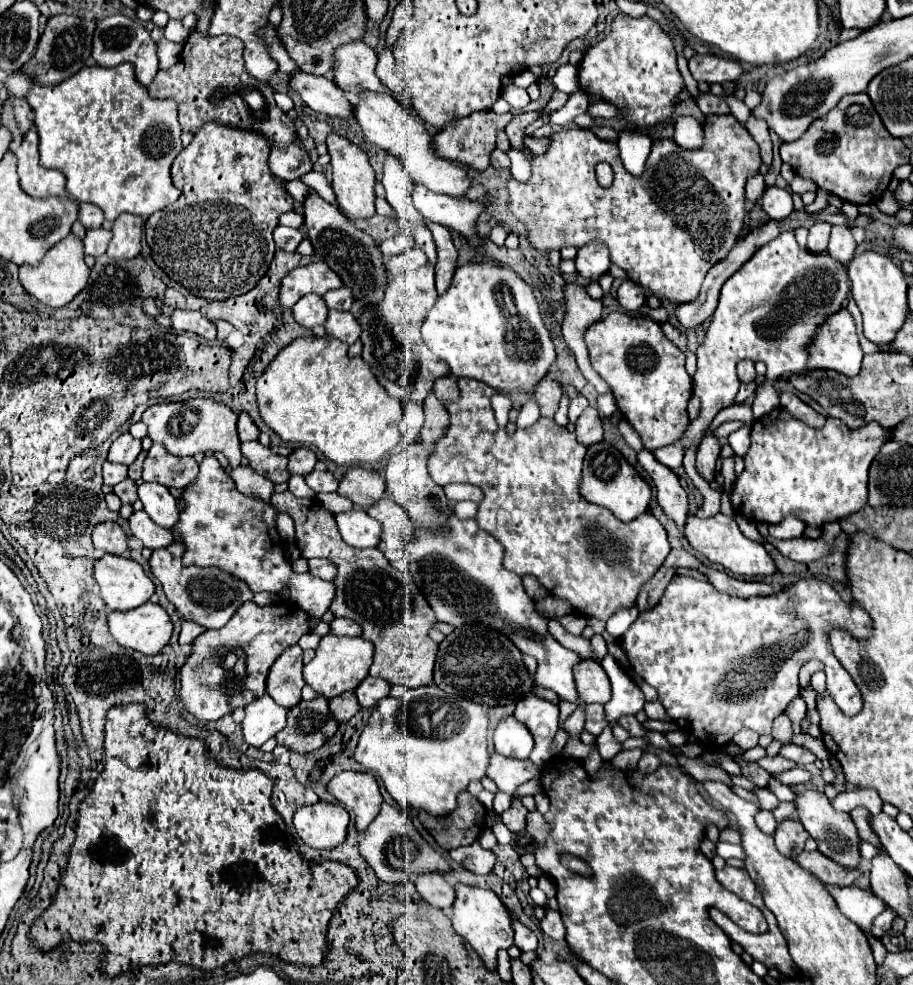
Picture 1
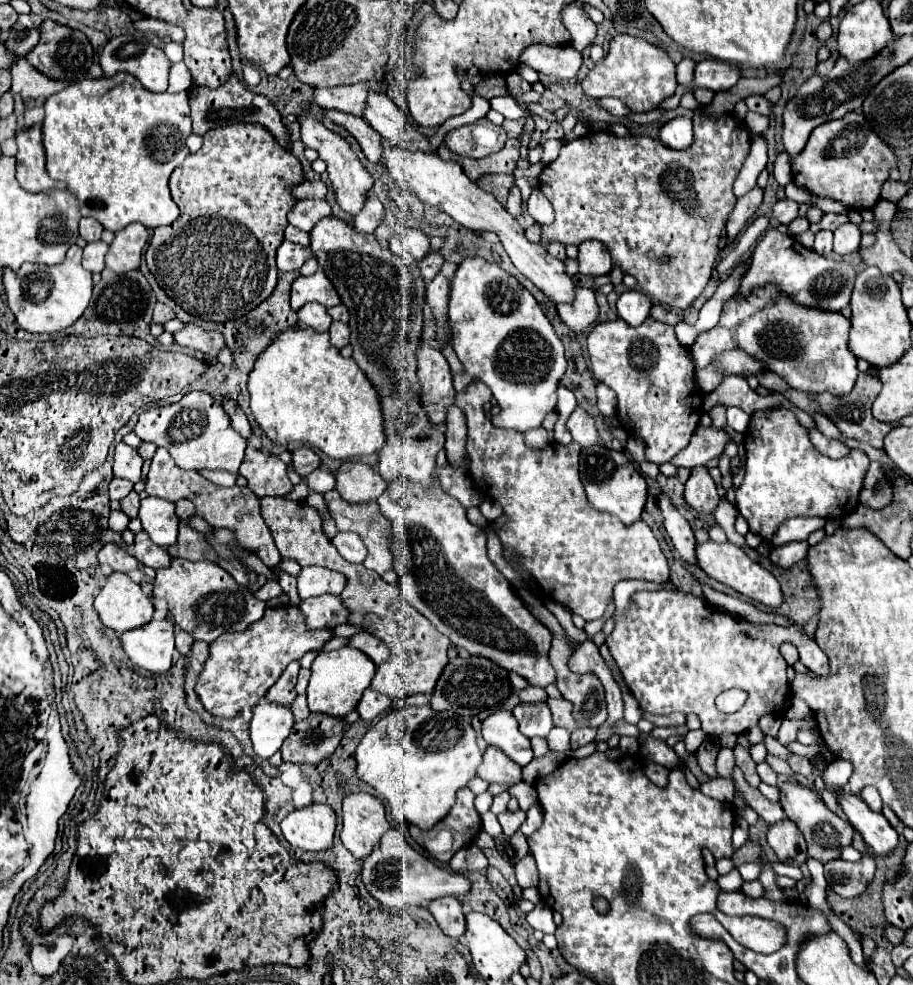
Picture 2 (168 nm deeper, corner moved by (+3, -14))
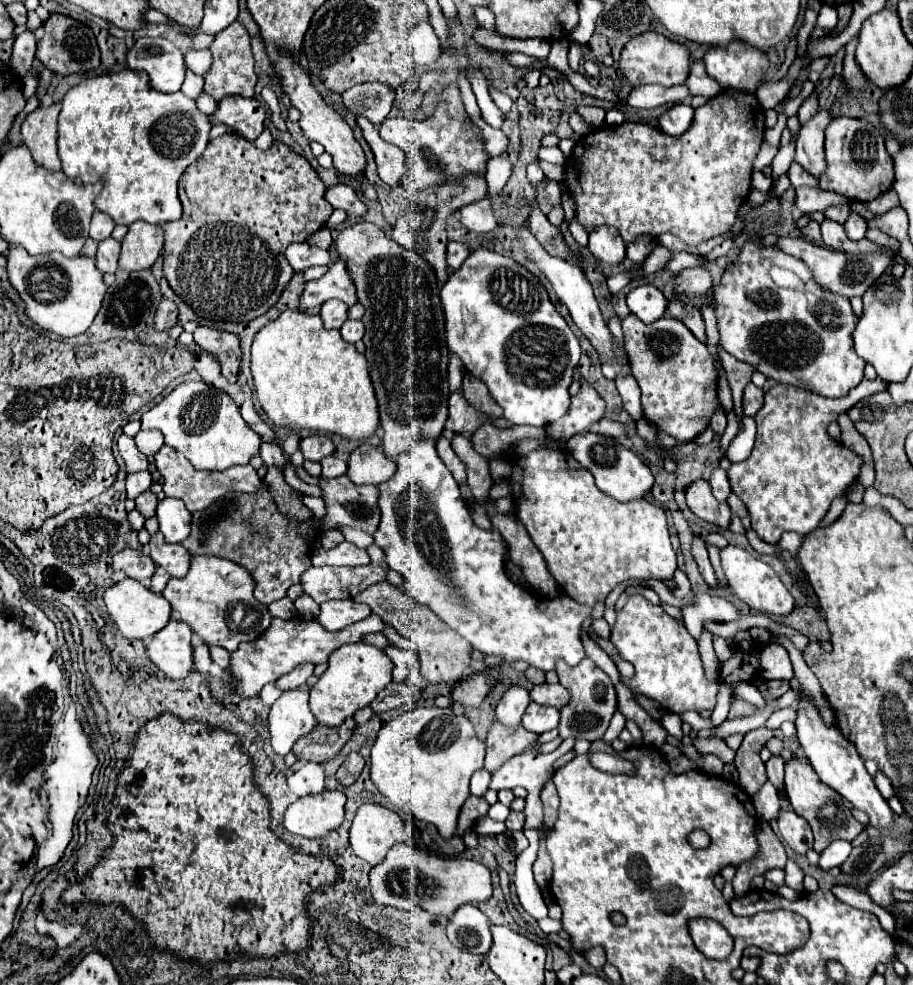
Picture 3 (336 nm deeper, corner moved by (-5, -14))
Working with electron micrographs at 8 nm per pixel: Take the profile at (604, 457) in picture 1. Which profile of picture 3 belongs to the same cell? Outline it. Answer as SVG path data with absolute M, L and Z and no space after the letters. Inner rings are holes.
M593 432L579 434L577 438L567 440L567 450L573 454L573 458L577 458L577 462L581 462L581 466L585 466L593 474L597 488L619 502L641 500L653 488L651 470L643 464L643 460L635 452L623 448L613 438L593 434Z

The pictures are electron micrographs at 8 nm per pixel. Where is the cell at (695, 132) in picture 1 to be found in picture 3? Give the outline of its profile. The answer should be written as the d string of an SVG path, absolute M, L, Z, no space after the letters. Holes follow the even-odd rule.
M679 104L659 118L659 128L669 136L681 136L689 130L691 122L693 122L693 108Z

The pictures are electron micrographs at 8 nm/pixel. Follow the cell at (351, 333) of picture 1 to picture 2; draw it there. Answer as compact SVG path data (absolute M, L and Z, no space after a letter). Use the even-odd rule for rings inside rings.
M333 322L329 328L331 334L331 344L337 348L343 348L349 344L349 326L343 322Z

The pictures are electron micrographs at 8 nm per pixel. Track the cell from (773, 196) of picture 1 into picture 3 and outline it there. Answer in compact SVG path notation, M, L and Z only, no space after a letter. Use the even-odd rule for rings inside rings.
M801 188L797 190L795 196L795 206L803 212L803 214L813 214L813 212L823 212L827 206L835 206L847 202L845 196L839 194L829 194L823 190L809 190L809 188Z

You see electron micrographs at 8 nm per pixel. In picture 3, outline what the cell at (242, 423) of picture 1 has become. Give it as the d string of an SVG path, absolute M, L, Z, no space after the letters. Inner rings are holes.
M197 326L193 336L197 346L211 352L221 362L221 374L229 380L229 384L237 384L237 374L241 368L241 348L237 336L209 326Z

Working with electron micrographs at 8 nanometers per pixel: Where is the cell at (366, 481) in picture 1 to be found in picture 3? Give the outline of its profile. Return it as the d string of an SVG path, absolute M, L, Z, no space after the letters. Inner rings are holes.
M361 444L349 456L347 478L353 484L379 486L381 482L387 482L393 474L395 474L395 462L385 458L381 448Z

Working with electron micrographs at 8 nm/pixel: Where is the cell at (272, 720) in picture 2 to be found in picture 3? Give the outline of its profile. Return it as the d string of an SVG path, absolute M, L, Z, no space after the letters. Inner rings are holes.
M289 690L279 696L269 712L269 734L275 754L285 756L297 738L317 724L309 708L309 692Z

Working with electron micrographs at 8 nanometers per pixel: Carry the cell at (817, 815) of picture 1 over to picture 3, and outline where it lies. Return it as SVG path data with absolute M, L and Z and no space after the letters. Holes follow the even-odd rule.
M791 758L785 764L785 794L787 794L793 810L809 822L813 836L815 836L815 844L813 844L815 852L823 852L835 838L853 842L865 830L865 826L859 824L851 816L851 810L845 808L841 796L835 790L829 790L829 786L825 786L823 782L819 782L815 770L805 760Z

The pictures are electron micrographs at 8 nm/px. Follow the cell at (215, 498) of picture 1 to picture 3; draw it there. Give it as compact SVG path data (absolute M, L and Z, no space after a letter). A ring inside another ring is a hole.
M327 600L325 604L321 604L321 614L317 620L325 630L337 632L353 622L363 620L369 614L371 610L365 604L355 606L353 600Z

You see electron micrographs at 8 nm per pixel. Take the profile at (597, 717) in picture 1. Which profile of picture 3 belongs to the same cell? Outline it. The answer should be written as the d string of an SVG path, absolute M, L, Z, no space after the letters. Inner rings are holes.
M543 684L543 686L535 686L531 688L531 700L539 702L539 704L547 704L547 706L555 706L555 708L563 708L569 702L569 692L565 686L561 684Z

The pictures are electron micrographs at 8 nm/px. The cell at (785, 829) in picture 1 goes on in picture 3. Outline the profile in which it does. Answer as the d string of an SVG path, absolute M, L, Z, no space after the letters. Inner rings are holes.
M787 810L785 814L779 812L779 832L783 842L799 856L803 856L813 846L813 834L805 818L795 814L793 810Z

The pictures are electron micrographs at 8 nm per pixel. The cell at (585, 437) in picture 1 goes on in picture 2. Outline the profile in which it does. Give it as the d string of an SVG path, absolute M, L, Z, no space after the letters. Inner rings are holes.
M577 406L577 408L571 412L571 416L569 416L569 420L567 420L565 426L567 426L567 430L571 432L573 440L575 440L581 448L591 446L591 444L595 444L595 442L599 440L599 436L597 436L597 426L595 426L595 418L589 416L581 406Z

